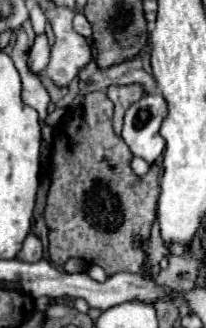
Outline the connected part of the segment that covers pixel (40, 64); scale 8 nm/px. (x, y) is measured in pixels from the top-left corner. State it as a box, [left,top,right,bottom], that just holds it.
[28,33,50,73]

